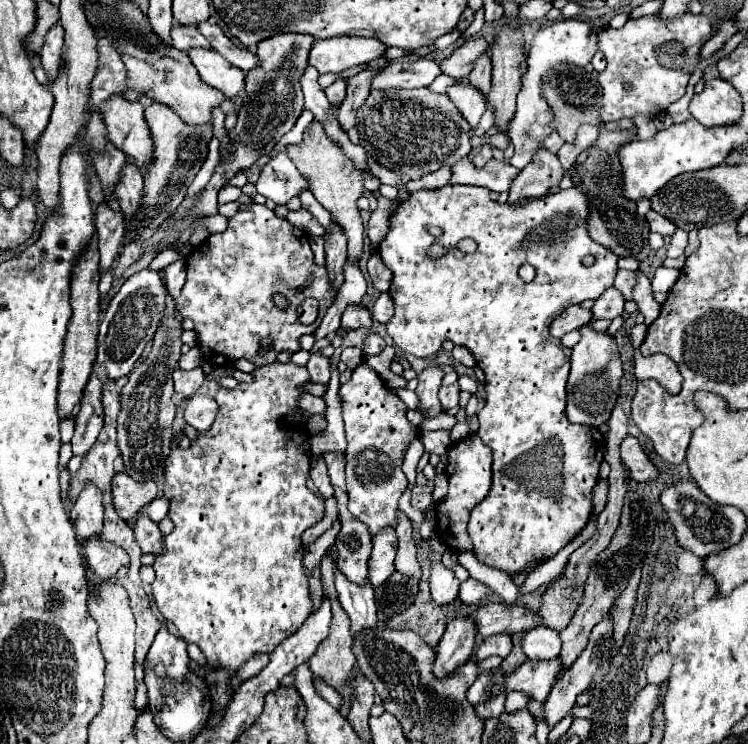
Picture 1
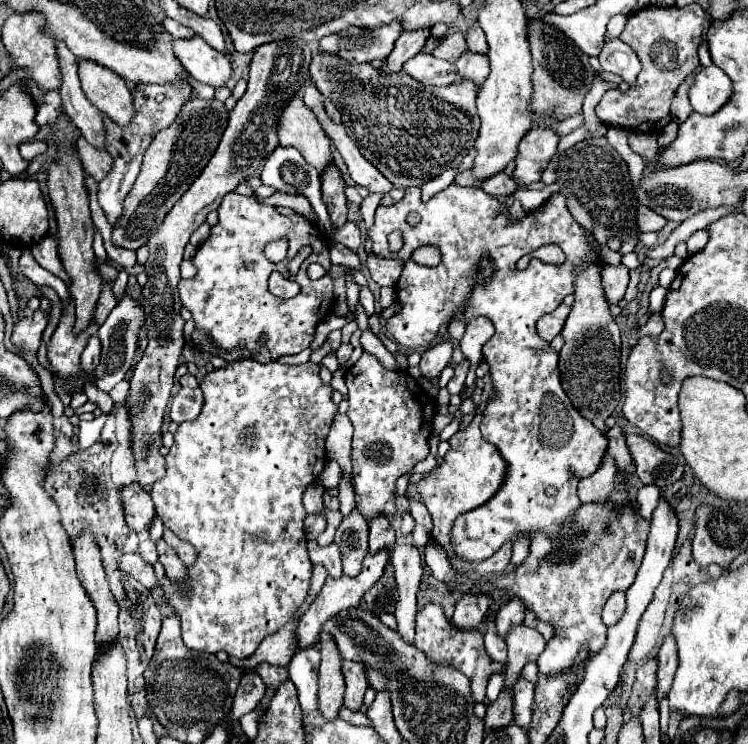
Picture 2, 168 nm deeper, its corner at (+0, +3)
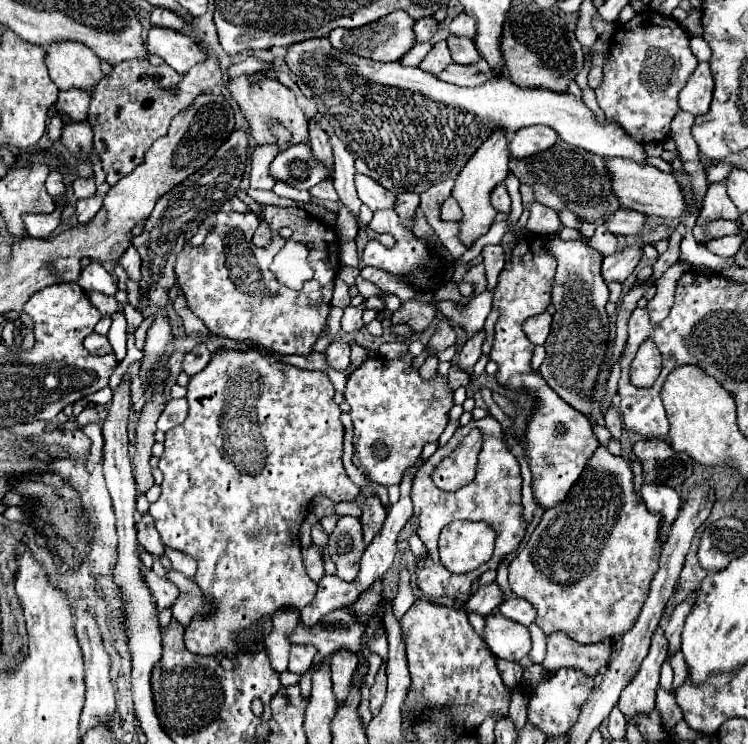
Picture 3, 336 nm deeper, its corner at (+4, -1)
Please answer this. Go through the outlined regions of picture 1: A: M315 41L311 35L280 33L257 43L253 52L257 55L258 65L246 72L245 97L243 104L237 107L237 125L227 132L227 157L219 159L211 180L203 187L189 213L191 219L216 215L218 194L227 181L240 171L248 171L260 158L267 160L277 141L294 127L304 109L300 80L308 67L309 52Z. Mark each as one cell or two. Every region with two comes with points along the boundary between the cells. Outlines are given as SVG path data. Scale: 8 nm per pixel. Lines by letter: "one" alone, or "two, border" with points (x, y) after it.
A: one

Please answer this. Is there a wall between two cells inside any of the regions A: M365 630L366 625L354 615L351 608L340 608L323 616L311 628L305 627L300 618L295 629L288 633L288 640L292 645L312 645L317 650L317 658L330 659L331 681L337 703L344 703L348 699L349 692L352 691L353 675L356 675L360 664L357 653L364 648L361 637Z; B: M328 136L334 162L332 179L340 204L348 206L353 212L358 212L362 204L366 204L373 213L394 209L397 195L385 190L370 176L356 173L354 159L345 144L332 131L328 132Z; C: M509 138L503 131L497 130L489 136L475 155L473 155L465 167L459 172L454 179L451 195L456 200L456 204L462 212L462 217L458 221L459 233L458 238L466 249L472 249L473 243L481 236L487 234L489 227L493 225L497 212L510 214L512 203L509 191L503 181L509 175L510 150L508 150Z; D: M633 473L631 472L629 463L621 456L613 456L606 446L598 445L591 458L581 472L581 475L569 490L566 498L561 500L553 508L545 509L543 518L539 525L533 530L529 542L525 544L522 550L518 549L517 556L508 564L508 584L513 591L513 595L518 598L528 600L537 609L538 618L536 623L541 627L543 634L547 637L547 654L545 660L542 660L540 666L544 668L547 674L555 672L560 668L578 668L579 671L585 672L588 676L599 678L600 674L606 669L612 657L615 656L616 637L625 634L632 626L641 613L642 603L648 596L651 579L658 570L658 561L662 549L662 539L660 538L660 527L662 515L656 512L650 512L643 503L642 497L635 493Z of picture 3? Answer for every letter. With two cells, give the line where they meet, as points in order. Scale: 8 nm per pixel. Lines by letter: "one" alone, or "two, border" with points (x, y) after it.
A: two, border (356, 654), (350, 650), (342, 649), (335, 651), (330, 658)
B: two, border (356, 173), (353, 185), (362, 203)
C: two, border (501, 183), (492, 190), (489, 196), (489, 201), (496, 212)
D: two, border (547, 636), (555, 631), (563, 631), (585, 644), (596, 643), (610, 636), (615, 637)

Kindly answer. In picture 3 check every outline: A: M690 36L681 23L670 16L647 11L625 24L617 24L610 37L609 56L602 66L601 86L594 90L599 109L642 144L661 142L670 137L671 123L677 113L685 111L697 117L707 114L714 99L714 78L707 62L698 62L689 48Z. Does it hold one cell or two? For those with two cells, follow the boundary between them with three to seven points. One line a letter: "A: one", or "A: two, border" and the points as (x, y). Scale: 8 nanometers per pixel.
A: two, border (698, 62), (678, 92), (677, 102), (680, 110)

